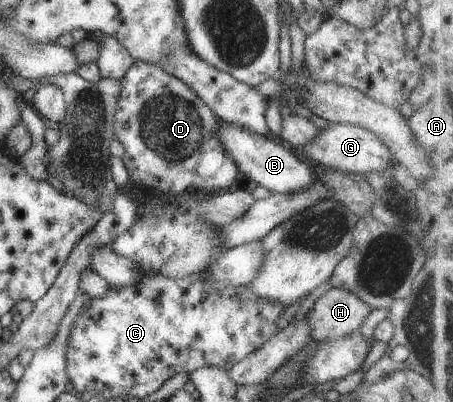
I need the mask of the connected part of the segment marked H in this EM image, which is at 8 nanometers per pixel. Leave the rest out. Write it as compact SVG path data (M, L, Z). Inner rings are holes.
M332 287L315 301L306 314L310 337L324 342L359 332L372 310L358 295Z

